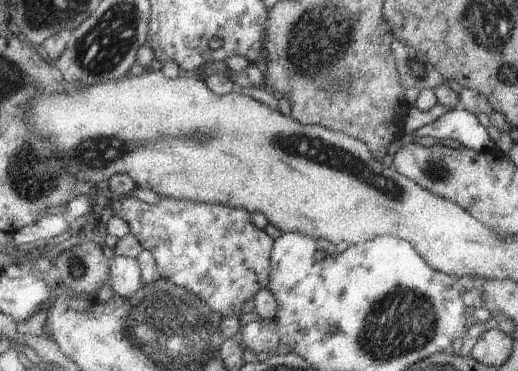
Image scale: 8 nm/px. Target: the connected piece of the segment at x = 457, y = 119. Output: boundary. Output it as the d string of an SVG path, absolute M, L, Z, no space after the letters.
M463 109L448 110L434 122L422 126L412 133L416 136L416 140L424 136L438 138L438 140L442 140L442 138L456 140L462 147L475 152L496 150L495 144L490 140L485 128L478 123L477 116Z

